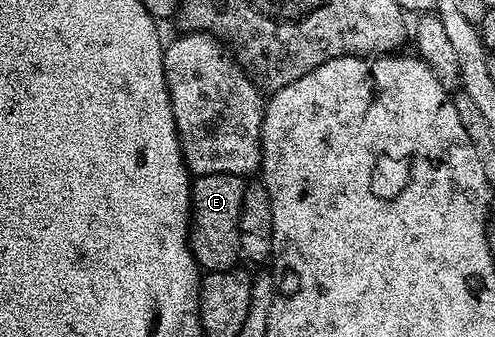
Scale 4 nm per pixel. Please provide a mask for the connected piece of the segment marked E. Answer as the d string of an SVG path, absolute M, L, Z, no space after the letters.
M200 174L190 188L190 250L203 271L233 270L239 265L240 212L247 183L241 174Z

